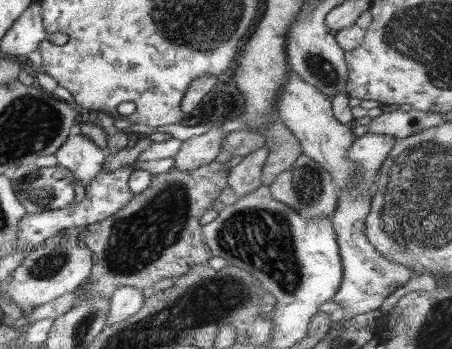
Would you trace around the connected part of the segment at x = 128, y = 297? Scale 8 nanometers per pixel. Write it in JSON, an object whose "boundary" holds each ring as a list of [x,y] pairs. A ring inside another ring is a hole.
{"boundary":[[[122,286],[116,288],[110,297],[110,311],[106,317],[106,325],[118,323],[132,317],[144,305],[144,295],[140,288]]]}

